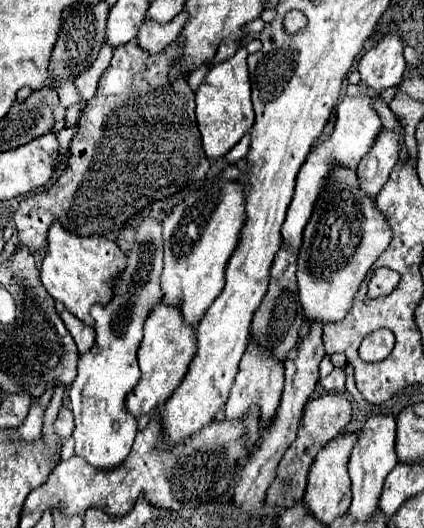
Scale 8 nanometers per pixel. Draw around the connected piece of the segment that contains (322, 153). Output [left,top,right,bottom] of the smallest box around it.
[282,96,382,250]

